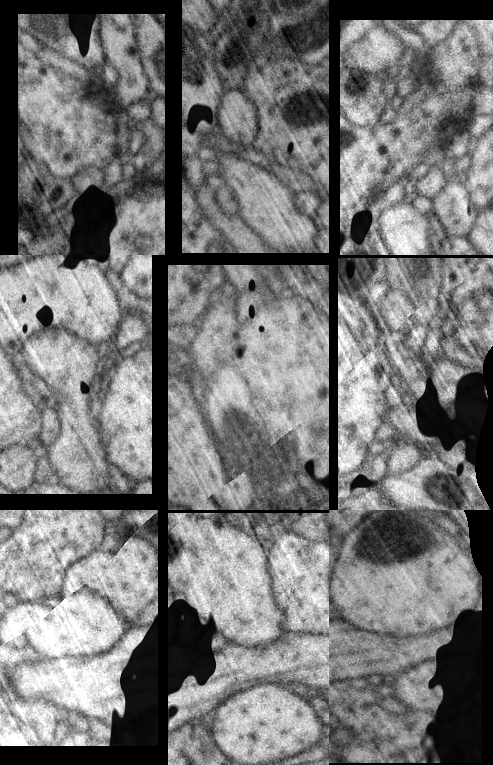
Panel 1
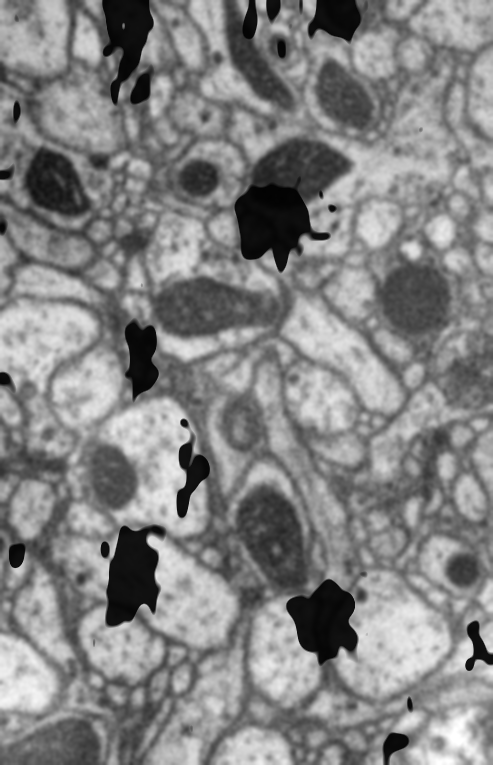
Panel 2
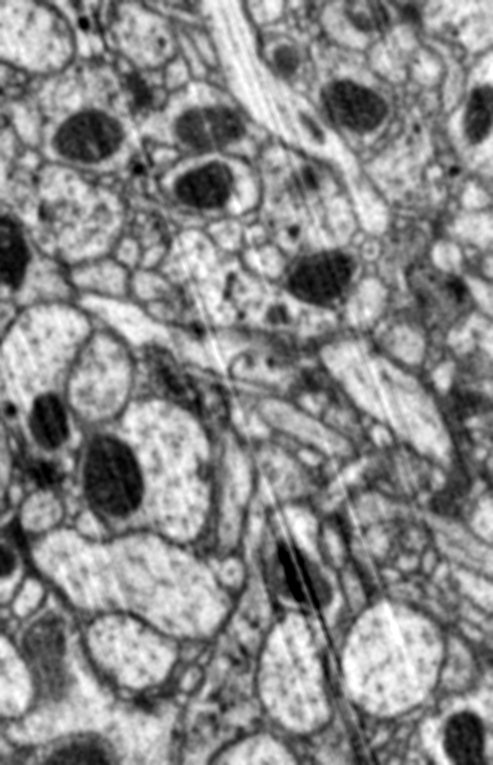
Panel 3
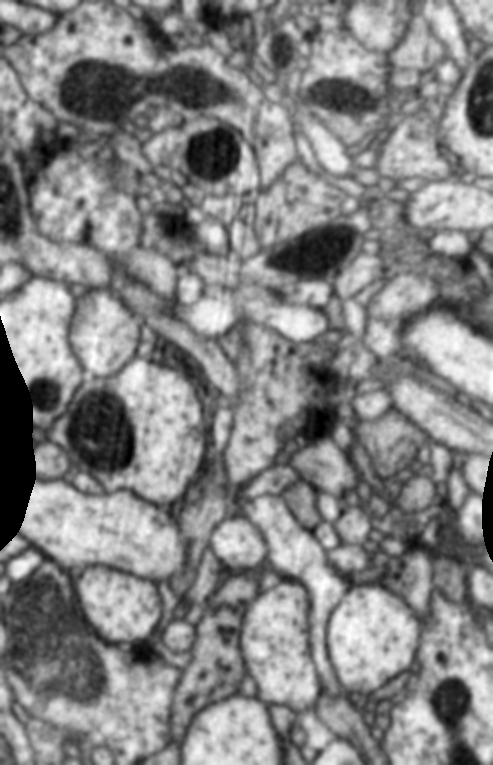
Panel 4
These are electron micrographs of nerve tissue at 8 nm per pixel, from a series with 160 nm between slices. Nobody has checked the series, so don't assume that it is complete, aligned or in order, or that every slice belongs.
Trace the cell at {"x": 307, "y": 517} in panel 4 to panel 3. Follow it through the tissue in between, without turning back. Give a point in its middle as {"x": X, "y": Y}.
{"x": 334, "y": 548}

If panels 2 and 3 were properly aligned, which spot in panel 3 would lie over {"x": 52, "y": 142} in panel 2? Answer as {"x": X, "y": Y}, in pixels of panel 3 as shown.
{"x": 63, "y": 149}

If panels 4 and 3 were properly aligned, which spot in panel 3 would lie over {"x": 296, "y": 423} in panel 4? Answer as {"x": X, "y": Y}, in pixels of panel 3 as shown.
{"x": 309, "y": 450}

